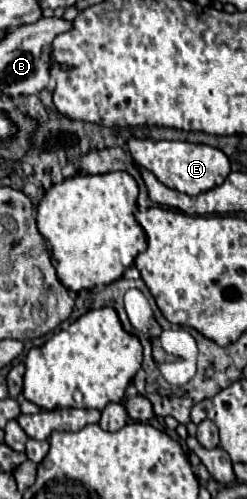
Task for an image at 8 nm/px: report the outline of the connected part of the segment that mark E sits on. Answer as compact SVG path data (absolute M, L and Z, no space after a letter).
M130 138L128 150L138 166L148 168L154 176L168 188L178 192L196 196L206 192L226 180L230 174L230 162L226 154L218 148L206 144L192 144L192 142L178 142L178 140L150 140L150 138Z

